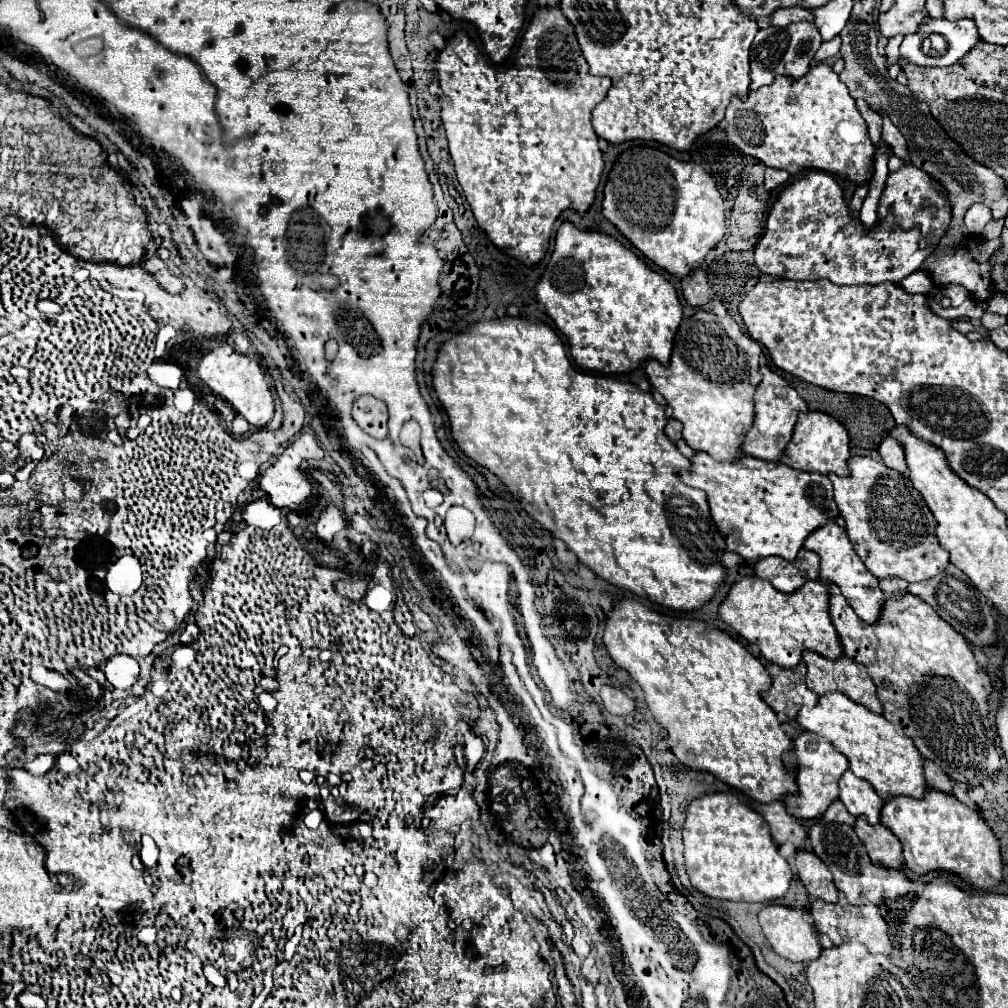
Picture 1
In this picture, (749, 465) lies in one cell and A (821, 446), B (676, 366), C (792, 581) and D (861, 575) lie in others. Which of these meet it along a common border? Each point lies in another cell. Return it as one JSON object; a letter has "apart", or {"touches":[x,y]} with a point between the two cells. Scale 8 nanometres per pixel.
{"A":{"touches":[802,469]},"B":{"touches":[716,459]},"C":{"touches":[780,556]},"D":{"touches":[815,529]}}

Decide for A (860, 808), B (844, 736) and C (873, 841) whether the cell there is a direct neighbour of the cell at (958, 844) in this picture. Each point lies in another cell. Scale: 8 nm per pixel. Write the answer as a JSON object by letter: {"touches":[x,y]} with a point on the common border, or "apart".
{"A":{"touches":[880,810]},"B":{"touches":[907,795]},"C":{"touches":[897,839]}}

